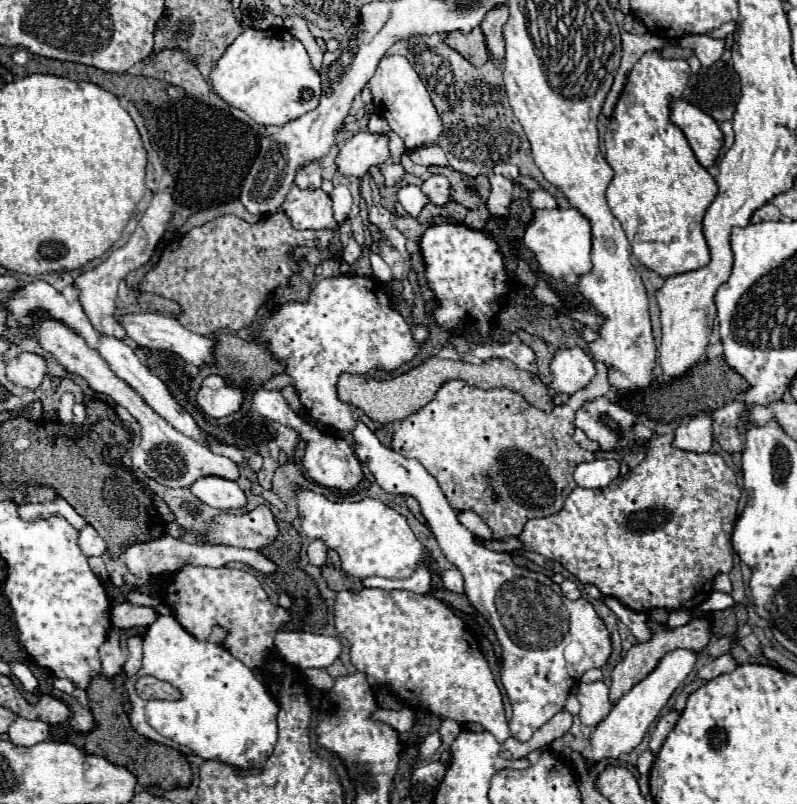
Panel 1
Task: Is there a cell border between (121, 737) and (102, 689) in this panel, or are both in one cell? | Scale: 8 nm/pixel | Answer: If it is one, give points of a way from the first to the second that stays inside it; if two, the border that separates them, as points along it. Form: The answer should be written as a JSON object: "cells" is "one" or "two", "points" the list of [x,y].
{"cells":"one","points":[[108,713]]}

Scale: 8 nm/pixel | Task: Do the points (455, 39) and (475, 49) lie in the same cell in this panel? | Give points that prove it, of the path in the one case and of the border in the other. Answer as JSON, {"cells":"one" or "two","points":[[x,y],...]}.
{"cells":"one","points":[[466,43]]}

